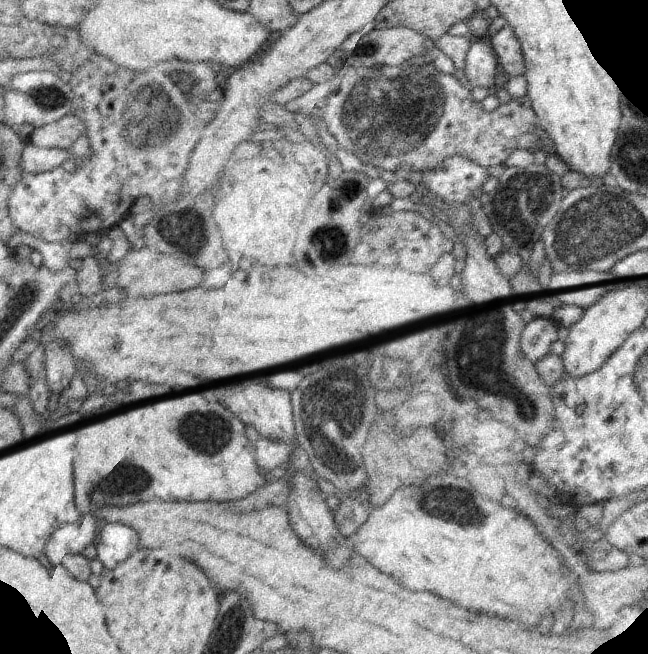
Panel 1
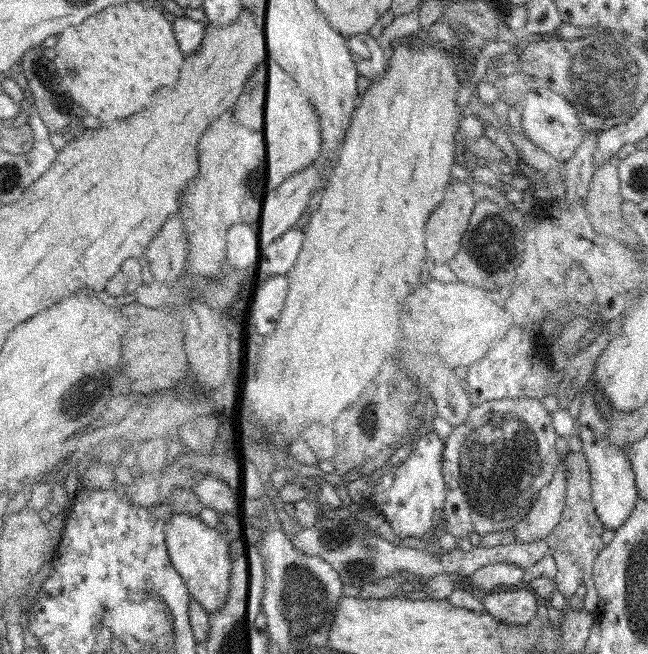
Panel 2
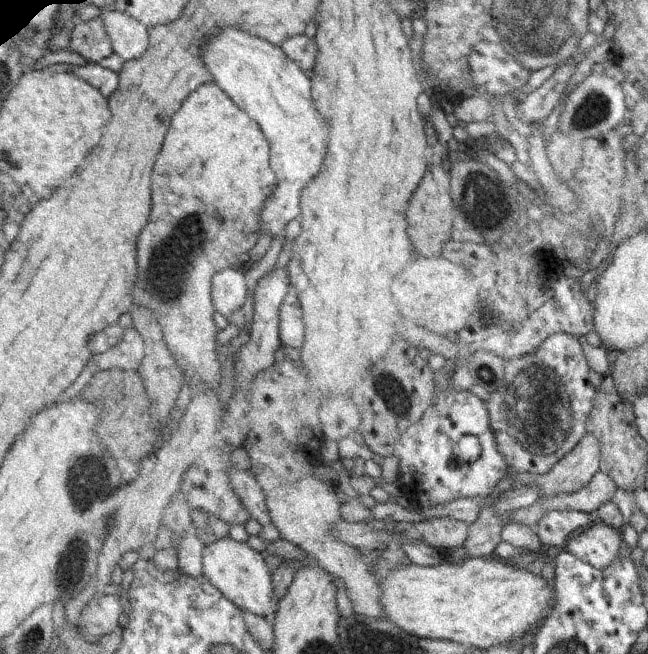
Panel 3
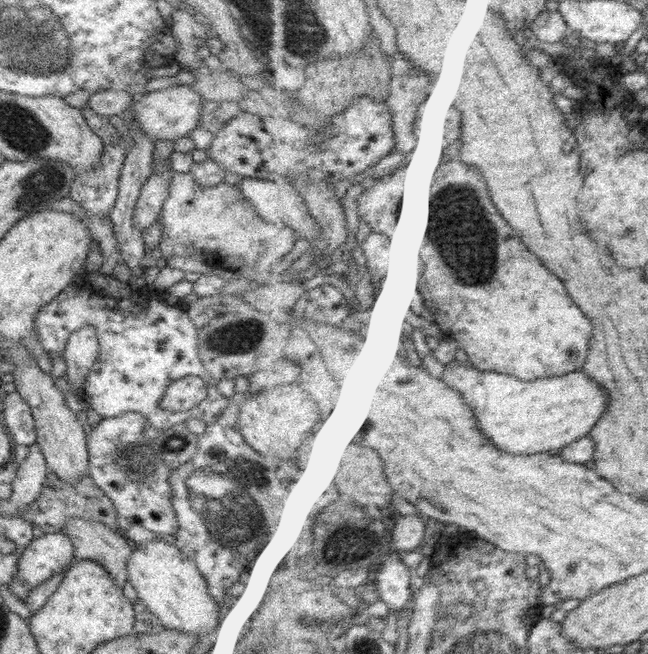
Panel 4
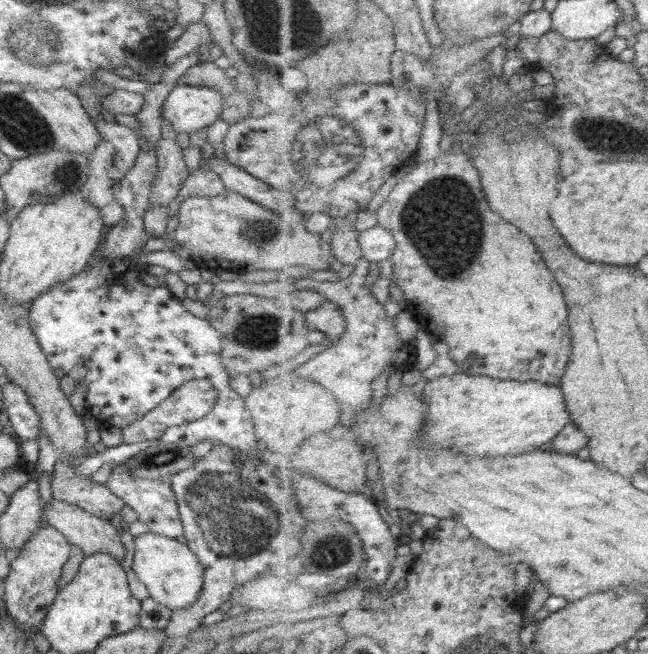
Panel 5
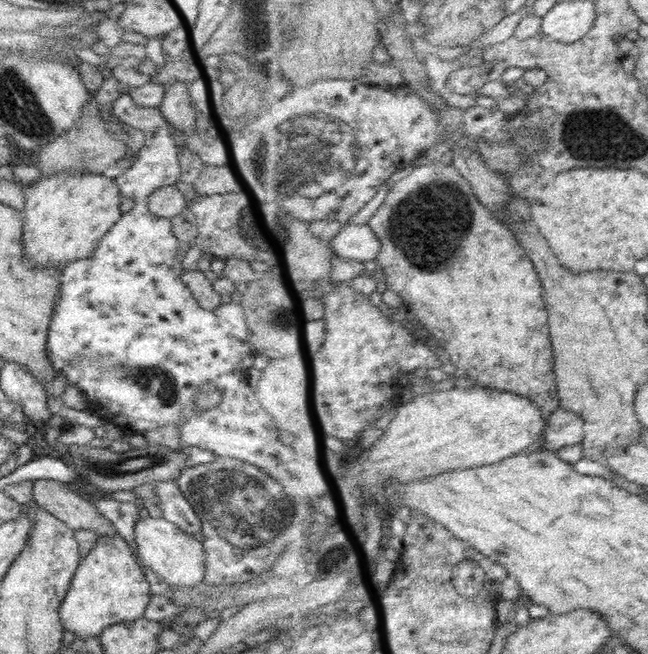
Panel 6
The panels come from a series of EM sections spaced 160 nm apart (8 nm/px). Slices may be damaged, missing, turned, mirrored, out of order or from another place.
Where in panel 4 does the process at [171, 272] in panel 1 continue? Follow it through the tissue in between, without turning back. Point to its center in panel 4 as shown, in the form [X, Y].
[358, 471]

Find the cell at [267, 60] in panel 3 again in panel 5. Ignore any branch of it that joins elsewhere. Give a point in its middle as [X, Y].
[480, 416]

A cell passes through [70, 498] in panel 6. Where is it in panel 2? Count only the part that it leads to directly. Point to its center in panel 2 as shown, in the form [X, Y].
[623, 431]

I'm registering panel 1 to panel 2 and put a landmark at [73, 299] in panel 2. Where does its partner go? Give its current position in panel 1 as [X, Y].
[400, 565]

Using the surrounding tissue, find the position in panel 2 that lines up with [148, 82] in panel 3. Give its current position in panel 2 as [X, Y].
[227, 44]

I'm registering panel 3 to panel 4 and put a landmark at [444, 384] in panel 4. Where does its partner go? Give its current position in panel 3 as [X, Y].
[312, 208]

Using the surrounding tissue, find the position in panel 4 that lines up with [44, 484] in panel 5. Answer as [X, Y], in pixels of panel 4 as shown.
[36, 481]

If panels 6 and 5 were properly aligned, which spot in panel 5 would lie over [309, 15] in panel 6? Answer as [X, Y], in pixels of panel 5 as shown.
[321, 10]

